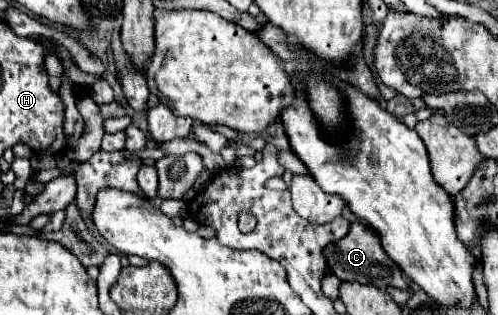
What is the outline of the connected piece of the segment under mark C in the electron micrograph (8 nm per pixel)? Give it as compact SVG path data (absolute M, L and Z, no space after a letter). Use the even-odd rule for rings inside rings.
M352 222L350 230L344 238L324 248L324 258L330 268L330 272L340 278L342 282L360 282L360 284L374 284L380 290L386 290L390 286L396 288L408 288L406 278L402 276L402 270L398 264L382 250L380 240L374 230L364 226L362 222Z

